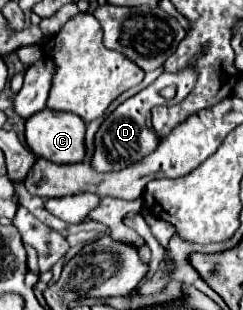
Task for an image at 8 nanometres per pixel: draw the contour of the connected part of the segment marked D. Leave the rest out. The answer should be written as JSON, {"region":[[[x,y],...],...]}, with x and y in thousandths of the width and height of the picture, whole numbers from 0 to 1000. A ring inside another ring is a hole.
{"region":[[[778,219],[778,226],[737,226],[728,239],[671,232],[630,271],[613,271],[572,303],[556,303],[531,323],[514,323],[506,335],[490,335],[424,387],[424,400],[407,406],[407,419],[391,432],[391,484],[374,503],[383,548],[481,555],[481,548],[506,548],[514,535],[539,535],[547,523],[597,510],[605,497],[621,497],[654,465],[654,445],[621,406],[621,348],[654,342],[654,335],[687,335],[687,323],[663,310],[663,290],[679,277],[728,277],[728,310],[712,329],[745,329],[745,316],[761,316],[778,303],[778,290],[794,290],[794,265],[811,265],[811,226]]]}

